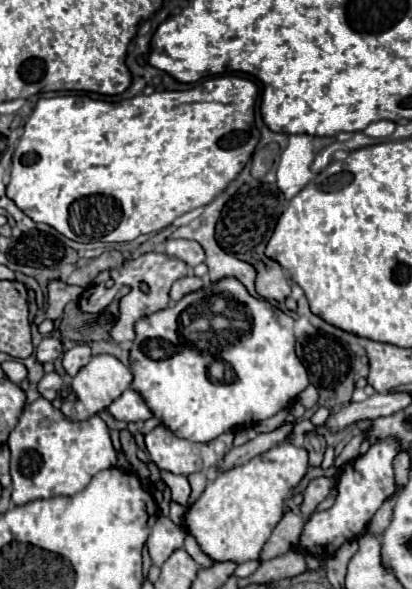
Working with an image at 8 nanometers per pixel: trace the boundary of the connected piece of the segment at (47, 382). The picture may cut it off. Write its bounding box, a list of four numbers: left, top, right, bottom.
[39,373,63,401]

